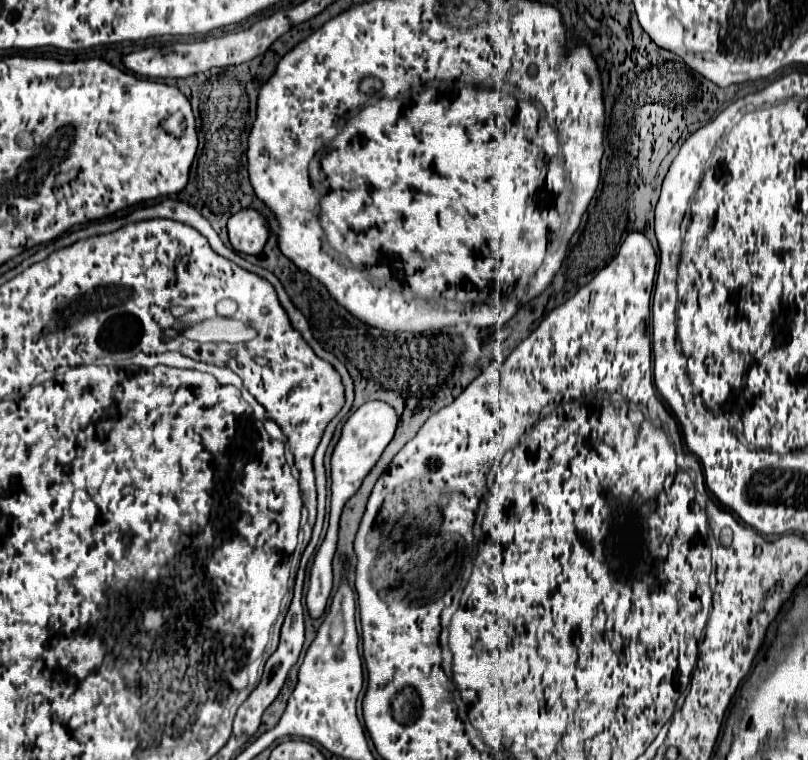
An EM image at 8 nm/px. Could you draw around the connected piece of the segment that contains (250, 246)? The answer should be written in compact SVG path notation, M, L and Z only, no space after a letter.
M240 210L228 220L228 238L232 250L258 256L268 240L268 228L264 218L256 210Z

